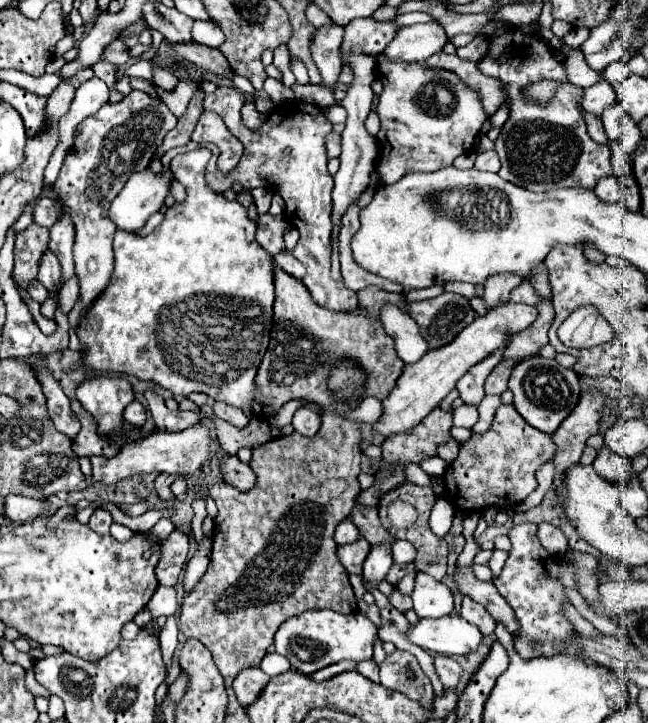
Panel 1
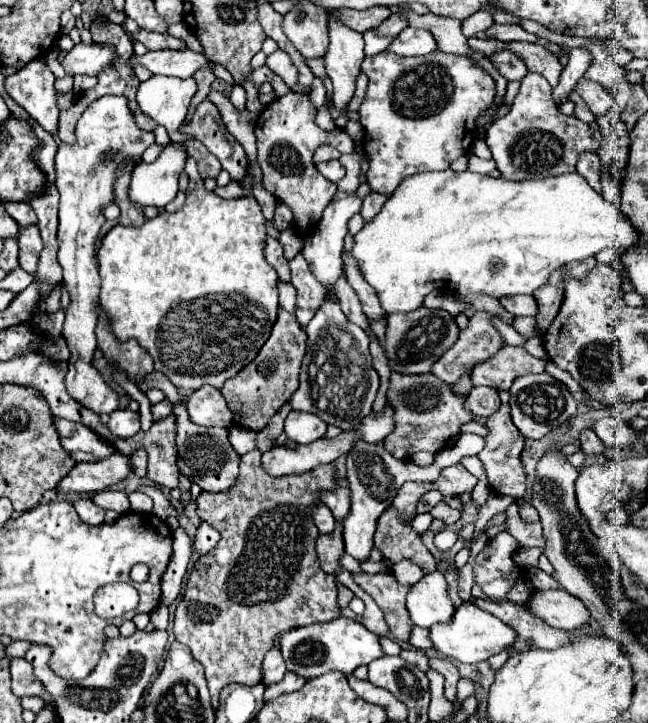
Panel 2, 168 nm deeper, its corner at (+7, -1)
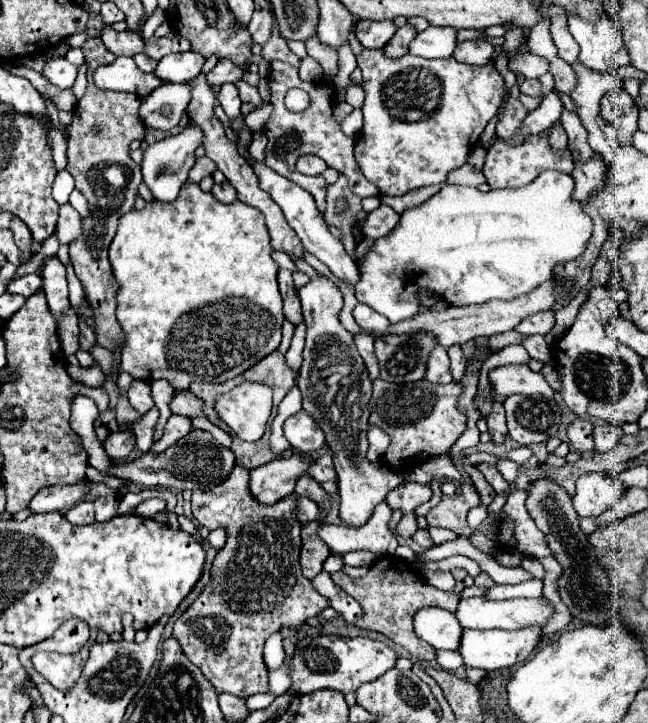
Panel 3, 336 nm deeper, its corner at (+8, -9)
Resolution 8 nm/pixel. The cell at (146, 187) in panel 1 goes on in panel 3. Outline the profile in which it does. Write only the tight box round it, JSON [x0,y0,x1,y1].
[141,125,201,203]

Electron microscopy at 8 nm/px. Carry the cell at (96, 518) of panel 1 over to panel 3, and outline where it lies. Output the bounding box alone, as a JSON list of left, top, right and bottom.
[65,501,95,525]

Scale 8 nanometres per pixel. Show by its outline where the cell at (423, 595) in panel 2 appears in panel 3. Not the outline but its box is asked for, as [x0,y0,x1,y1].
[415,607,461,651]

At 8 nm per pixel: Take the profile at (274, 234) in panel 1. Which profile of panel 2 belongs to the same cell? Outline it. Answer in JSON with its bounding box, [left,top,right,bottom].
[266,237,290,283]

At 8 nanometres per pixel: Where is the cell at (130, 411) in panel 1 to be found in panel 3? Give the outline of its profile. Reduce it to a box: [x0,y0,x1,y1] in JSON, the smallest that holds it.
[105,431,135,459]

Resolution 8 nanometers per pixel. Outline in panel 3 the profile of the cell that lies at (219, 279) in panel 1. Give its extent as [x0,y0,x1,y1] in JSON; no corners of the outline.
[109,181,283,391]

